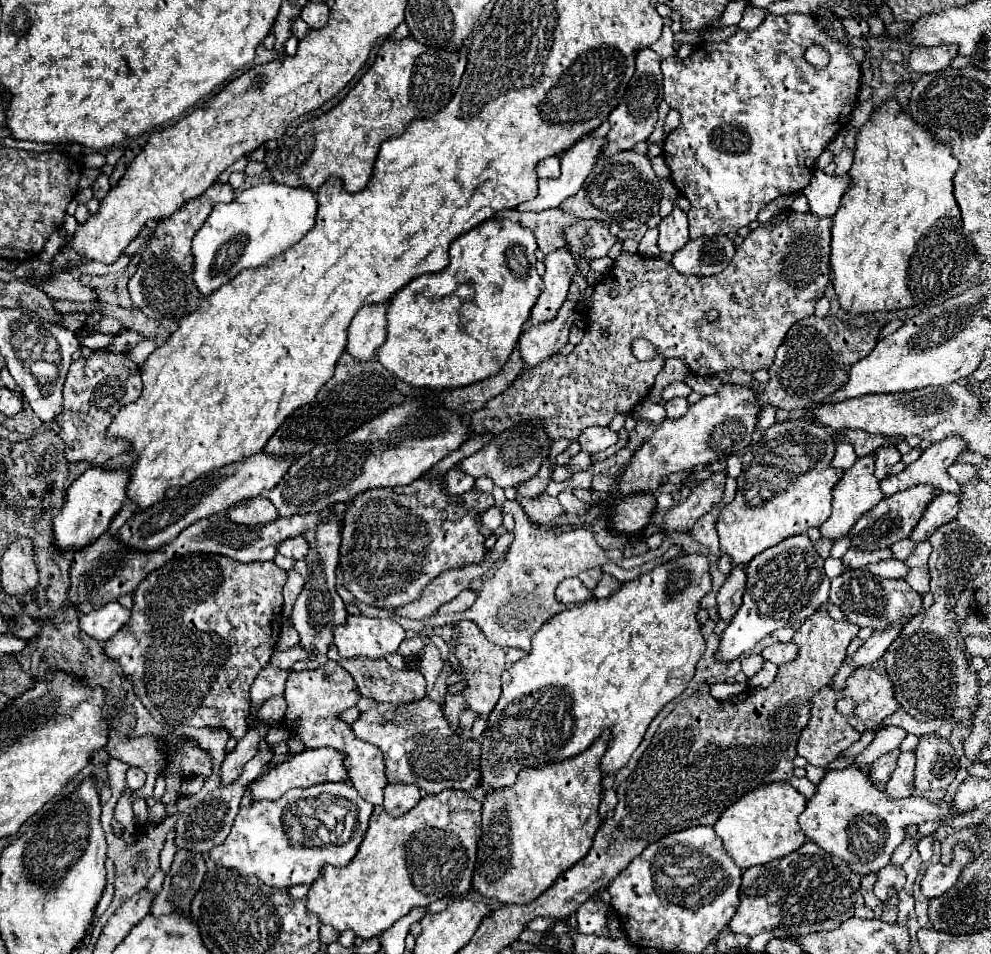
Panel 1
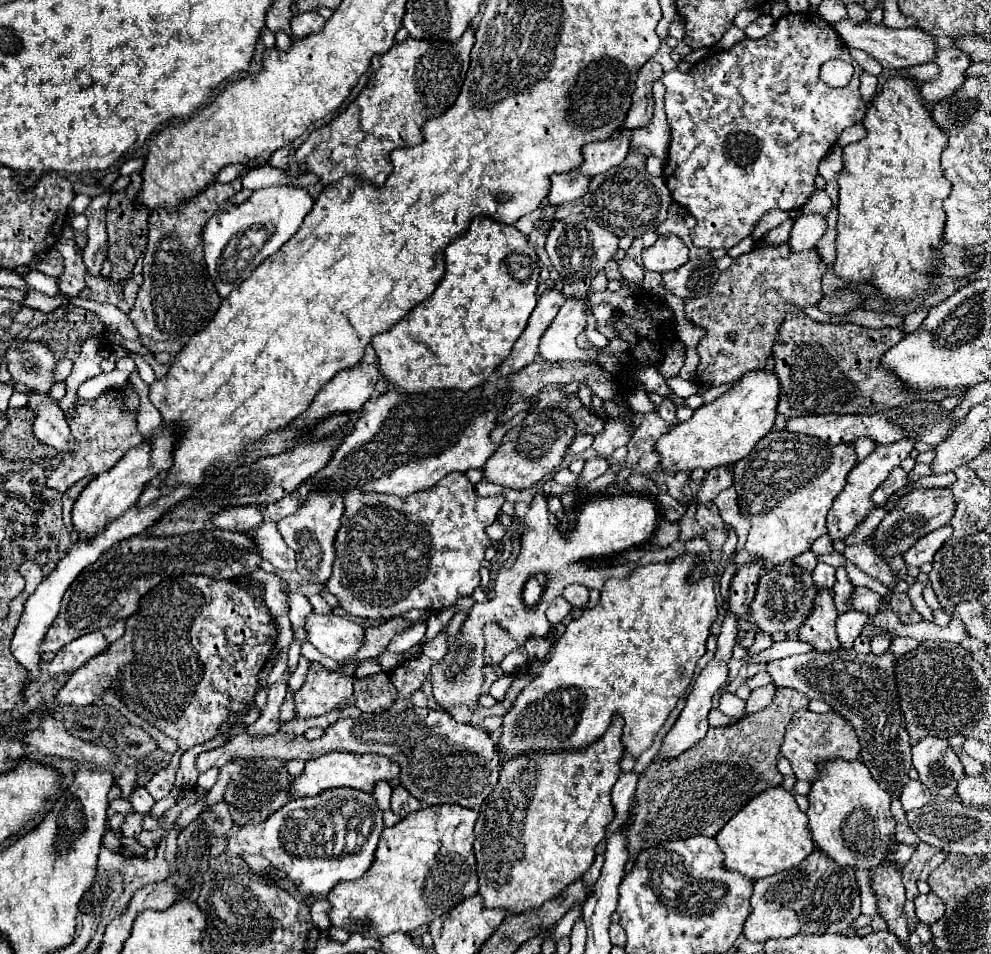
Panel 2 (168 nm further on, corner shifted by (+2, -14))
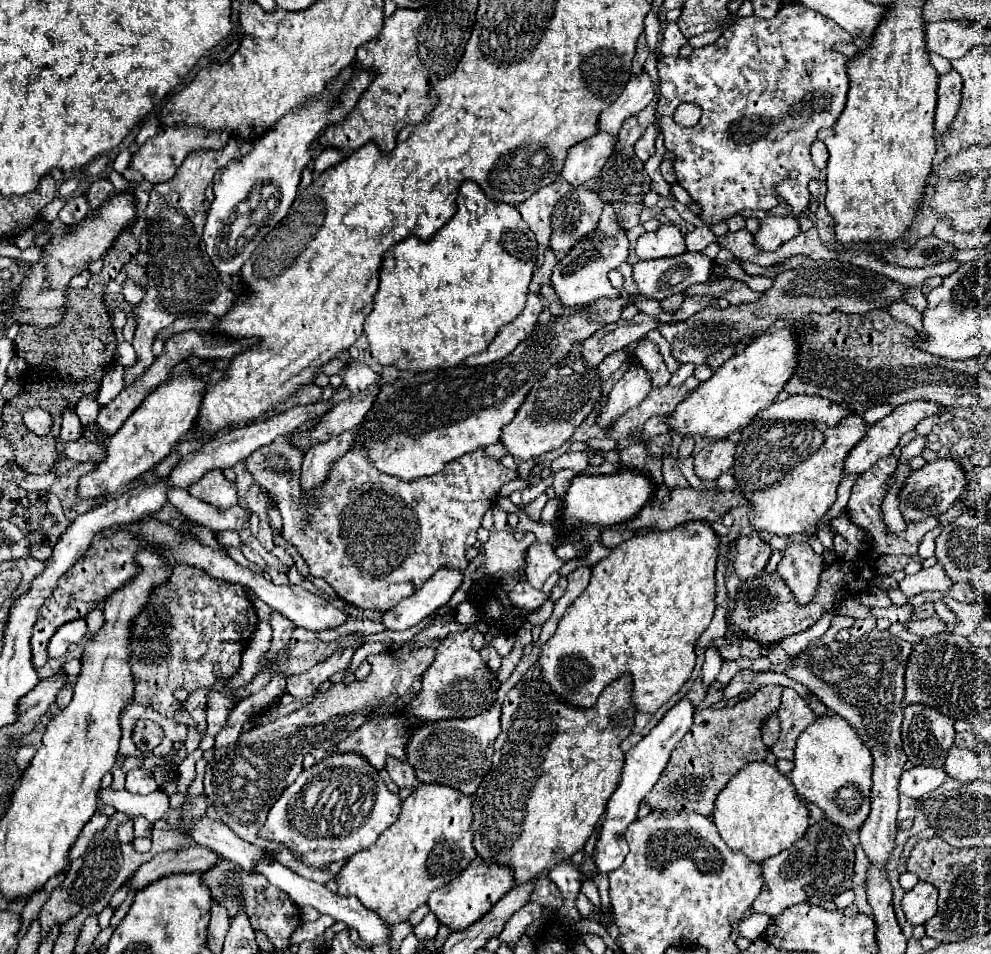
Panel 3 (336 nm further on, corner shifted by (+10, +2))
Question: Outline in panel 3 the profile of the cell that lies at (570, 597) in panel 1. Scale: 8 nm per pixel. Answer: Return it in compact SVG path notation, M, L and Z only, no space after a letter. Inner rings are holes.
M520 580L520 582L514 586L514 590L508 592L508 598L510 598L510 602L512 602L514 606L524 608L524 610L528 610L528 612L540 608L540 606L546 602L546 594L544 594L542 590L532 588L528 580Z

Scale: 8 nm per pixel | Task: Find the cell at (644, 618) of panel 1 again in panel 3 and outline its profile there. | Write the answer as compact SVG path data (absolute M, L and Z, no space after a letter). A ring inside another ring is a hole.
M696 520L686 522L682 526L676 526L672 530L656 530L656 532L650 532L646 536L634 536L630 540L624 540L622 544L618 544L610 556L602 558L596 566L592 566L592 576L590 576L590 584L586 586L586 590L568 606L568 610L564 612L560 624L558 624L558 630L554 632L554 636L542 646L542 652L540 652L540 658L538 658L538 664L542 668L542 680L546 680L550 684L550 690L552 694L570 704L570 706L576 706L576 708L592 708L592 704L596 704L600 692L610 684L614 682L614 678L620 678L622 674L630 674L632 676L632 682L634 682L634 688L632 688L632 706L636 708L636 712L648 712L648 714L654 714L664 702L670 700L670 696L674 696L682 684L688 680L692 668L694 668L694 660L696 660L696 654L694 654L694 644L698 640L698 636L708 628L710 620L712 620L712 614L714 614L714 596L716 596L716 586L714 586L714 570L716 570L716 558L718 558L718 536L714 534L714 530L706 524L704 521Z

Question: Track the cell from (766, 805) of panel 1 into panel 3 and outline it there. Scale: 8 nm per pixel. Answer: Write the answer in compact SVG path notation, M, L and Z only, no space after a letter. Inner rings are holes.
M756 762L742 768L742 772L728 782L724 792L720 792L712 812L712 822L728 848L746 854L754 862L762 862L794 846L804 836L808 828L808 810L796 798L794 784L788 776L782 776L776 766Z

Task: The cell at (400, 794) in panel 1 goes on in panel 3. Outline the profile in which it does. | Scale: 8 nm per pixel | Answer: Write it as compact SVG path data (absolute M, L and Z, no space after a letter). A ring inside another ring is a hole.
M388 758L386 770L398 788L416 788L418 786L418 780L408 762L398 760L398 758Z

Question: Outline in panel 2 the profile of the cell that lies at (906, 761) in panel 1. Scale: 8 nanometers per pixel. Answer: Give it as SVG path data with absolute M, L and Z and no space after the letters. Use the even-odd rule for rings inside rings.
M908 782L904 788L902 788L902 794L900 794L900 800L902 800L902 806L904 810L916 810L916 808L922 808L924 804L928 804L932 798L932 794L928 792L928 788L924 788L924 784L920 782Z

